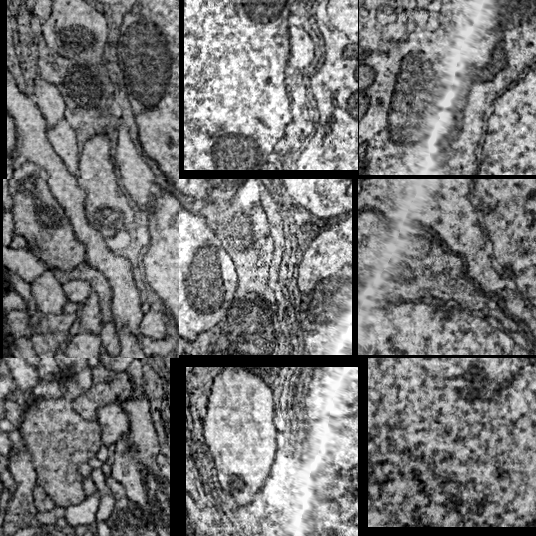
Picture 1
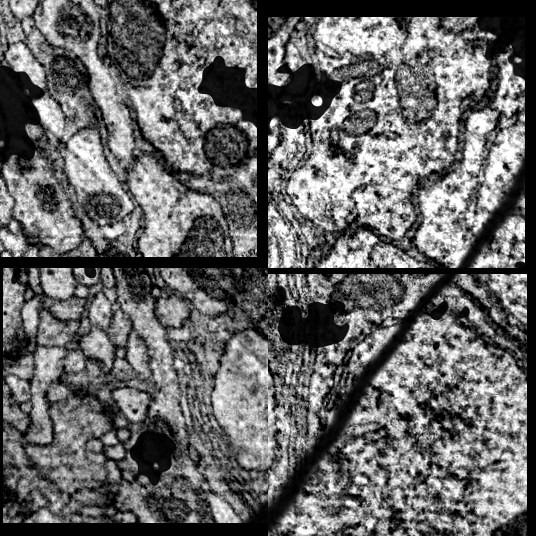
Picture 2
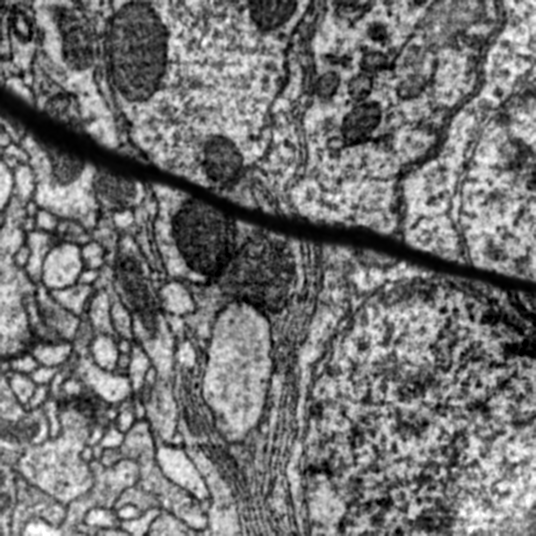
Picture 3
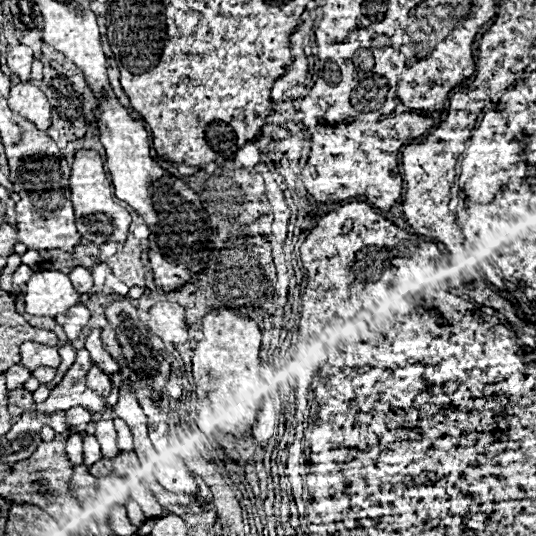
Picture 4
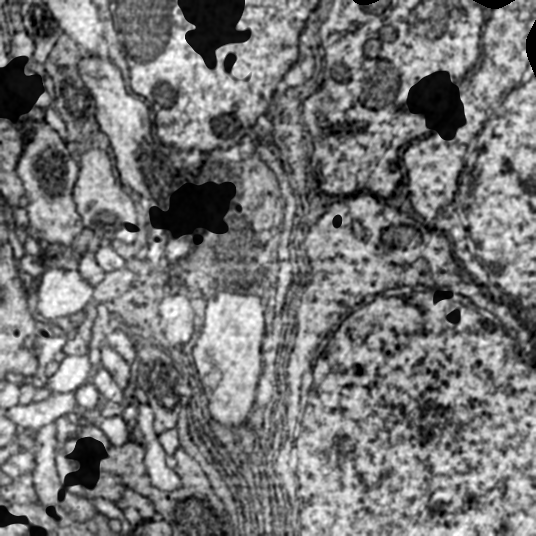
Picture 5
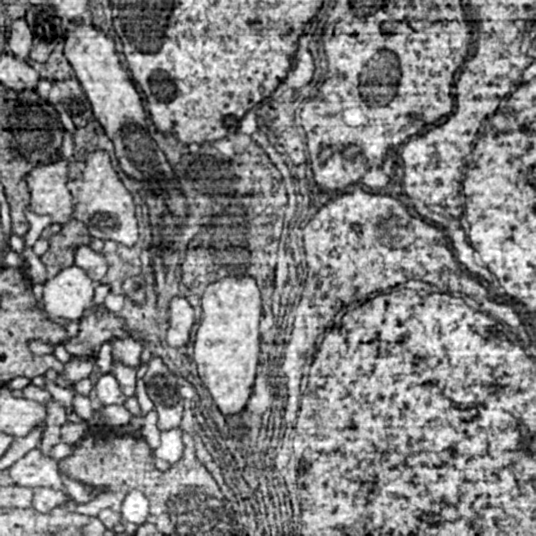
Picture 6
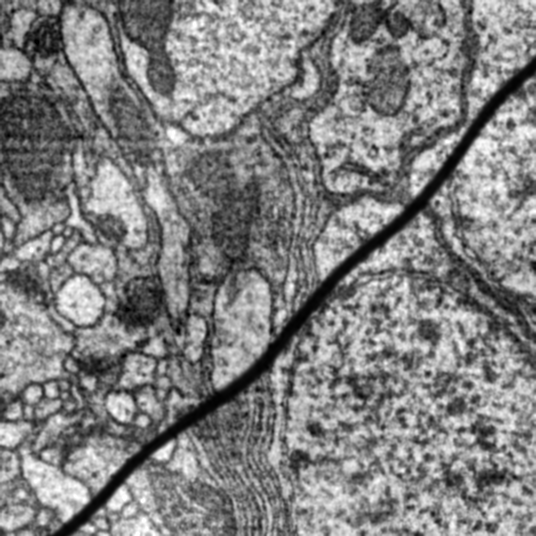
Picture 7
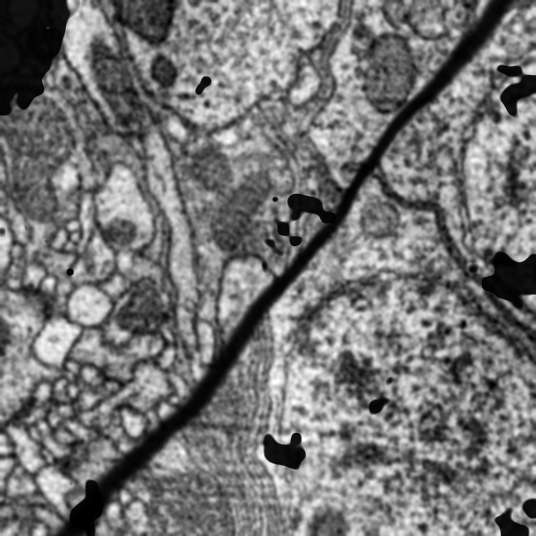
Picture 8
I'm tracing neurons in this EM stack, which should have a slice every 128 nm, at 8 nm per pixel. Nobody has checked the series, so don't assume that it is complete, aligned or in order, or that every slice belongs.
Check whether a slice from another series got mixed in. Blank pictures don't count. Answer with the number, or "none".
none

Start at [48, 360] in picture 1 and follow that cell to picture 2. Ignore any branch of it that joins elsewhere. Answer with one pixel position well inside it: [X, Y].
[76, 362]

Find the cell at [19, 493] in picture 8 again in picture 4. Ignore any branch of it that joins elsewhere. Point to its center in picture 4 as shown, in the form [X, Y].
[0, 420]

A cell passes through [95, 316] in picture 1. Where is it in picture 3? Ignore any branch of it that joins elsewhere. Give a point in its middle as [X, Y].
[100, 308]

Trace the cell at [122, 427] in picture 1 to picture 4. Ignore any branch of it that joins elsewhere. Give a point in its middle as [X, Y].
[73, 392]

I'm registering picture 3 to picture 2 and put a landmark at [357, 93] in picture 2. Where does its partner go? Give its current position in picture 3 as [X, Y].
[351, 95]

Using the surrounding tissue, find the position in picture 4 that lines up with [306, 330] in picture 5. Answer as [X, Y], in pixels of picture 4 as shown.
[302, 337]

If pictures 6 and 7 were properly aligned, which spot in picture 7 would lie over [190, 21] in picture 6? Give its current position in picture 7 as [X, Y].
[193, 25]

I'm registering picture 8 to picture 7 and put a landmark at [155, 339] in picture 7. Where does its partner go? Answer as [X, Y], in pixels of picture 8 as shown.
[162, 343]

